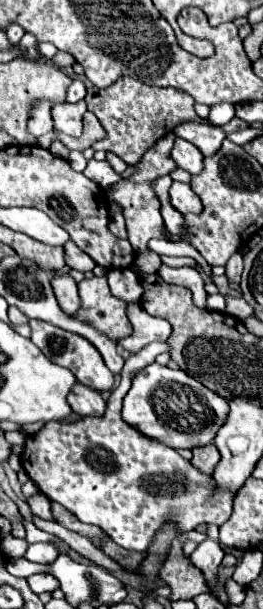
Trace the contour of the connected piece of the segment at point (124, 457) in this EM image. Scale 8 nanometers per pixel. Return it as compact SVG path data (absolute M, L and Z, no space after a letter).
M149 343L145 349L129 355L125 359L125 369L121 383L111 391L107 399L107 409L101 417L81 417L77 421L51 421L39 433L29 435L21 453L21 463L31 481L51 499L61 503L83 523L101 527L117 545L133 551L147 551L153 543L155 533L169 521L173 521L179 533L195 531L203 523L221 527L233 513L233 491L219 491L213 475L201 473L191 461L183 459L175 449L141 435L137 429L121 419L121 401L131 387L131 377L139 369L151 365L155 357L167 349L167 343Z

